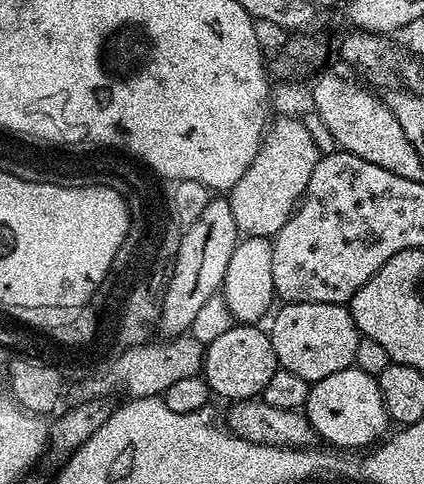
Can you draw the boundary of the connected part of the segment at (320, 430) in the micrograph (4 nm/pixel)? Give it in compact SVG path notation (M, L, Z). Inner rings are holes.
M356 366L338 370L336 374L327 374L327 378L322 380L312 381L303 411L318 437L322 441L325 439L327 443L334 444L329 445L334 449L368 449L376 445L391 428L387 406L383 402L383 394L379 390L376 376L367 374Z

